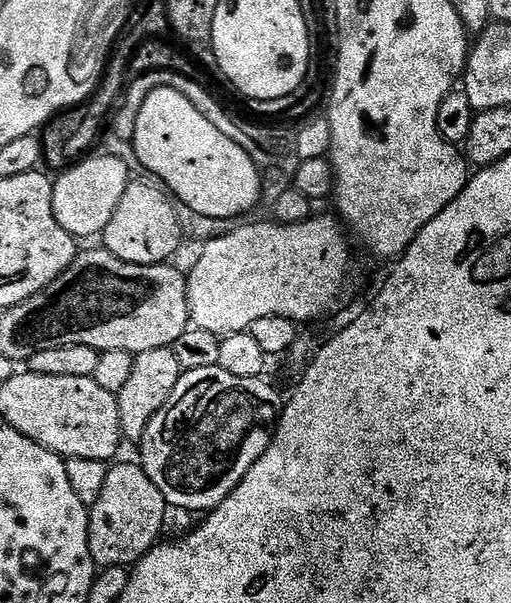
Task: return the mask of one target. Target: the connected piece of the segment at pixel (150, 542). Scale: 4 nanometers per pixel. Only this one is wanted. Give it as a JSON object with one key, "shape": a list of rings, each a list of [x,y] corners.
{"shape":[[[141,464],[110,465],[108,479],[95,499],[90,515],[90,558],[95,566],[127,565],[133,566],[142,556],[150,552],[155,544],[154,536],[168,514],[166,501],[160,491],[148,479]]]}

